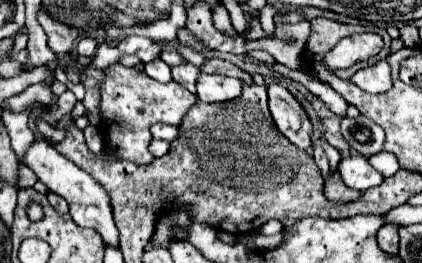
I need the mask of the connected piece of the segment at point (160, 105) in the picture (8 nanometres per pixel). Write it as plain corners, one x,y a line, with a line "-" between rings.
113,63
103,69
105,79
99,83
101,87
101,131
105,135
107,151
117,159
127,159
139,165
147,165
153,161
147,145
151,143
149,127
153,123
179,123
183,115
189,111
191,103
197,97
185,91
179,83
159,83
151,79
147,73
137,73
133,67
123,67
121,63

